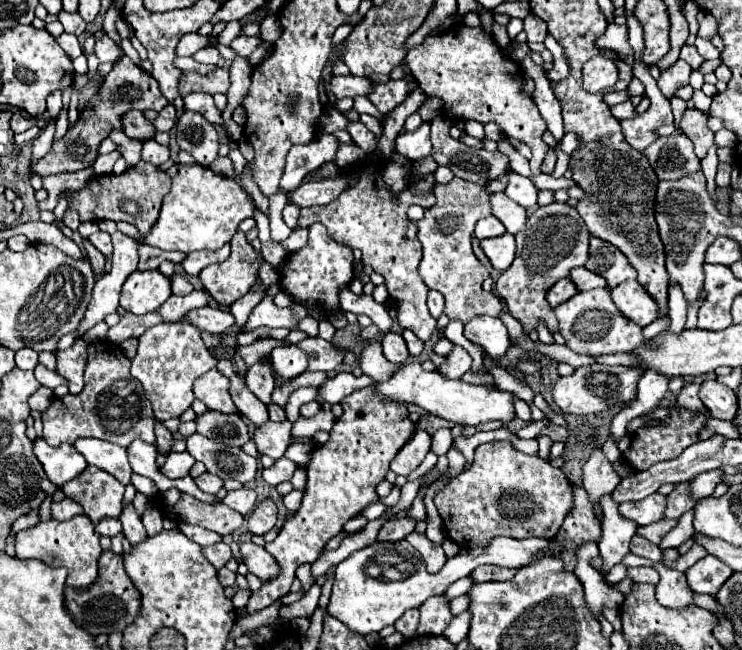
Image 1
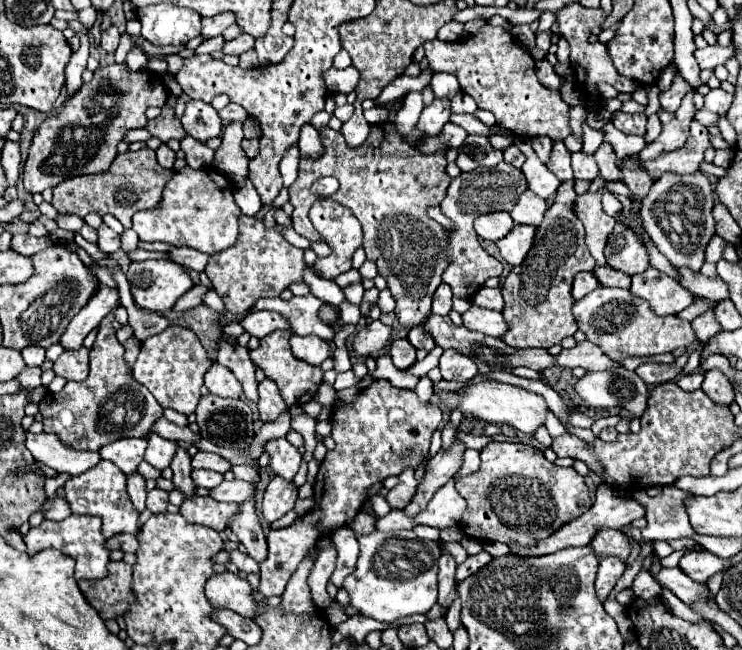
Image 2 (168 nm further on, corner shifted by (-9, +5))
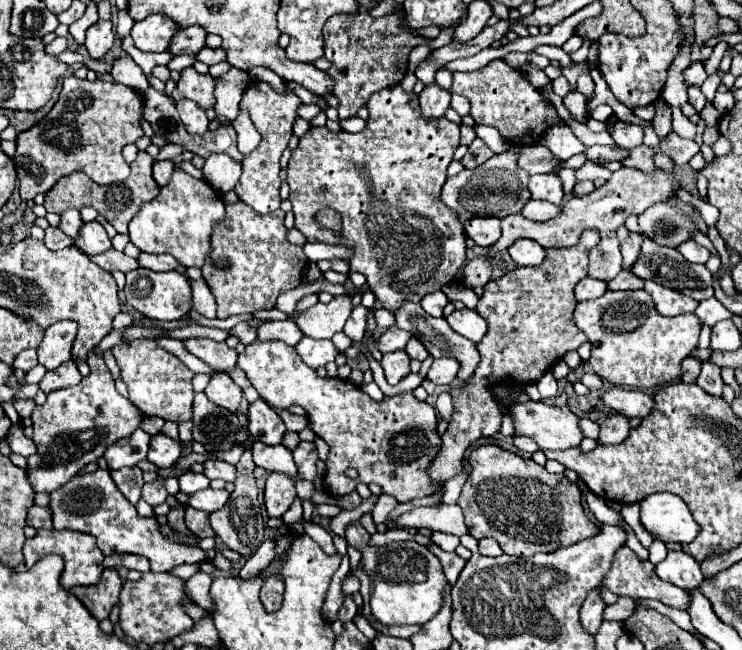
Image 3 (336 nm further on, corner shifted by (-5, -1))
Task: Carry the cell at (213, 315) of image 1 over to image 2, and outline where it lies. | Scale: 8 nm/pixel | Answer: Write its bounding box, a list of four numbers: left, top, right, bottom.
[241,311,291,339]

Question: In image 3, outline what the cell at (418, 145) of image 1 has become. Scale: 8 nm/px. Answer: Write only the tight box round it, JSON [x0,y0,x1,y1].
[419,83,451,121]

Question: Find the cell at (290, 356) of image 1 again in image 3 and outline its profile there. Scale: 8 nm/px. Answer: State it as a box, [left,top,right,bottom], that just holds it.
[297,337,337,369]

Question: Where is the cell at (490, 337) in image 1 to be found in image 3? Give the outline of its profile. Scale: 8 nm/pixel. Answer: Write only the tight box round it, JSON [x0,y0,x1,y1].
[447,309,487,343]

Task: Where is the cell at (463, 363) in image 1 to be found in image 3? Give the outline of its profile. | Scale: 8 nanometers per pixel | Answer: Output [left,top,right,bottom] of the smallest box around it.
[427,357,457,387]

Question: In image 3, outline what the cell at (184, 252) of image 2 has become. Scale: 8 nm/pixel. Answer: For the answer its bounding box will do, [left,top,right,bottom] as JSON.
[139,253,181,271]

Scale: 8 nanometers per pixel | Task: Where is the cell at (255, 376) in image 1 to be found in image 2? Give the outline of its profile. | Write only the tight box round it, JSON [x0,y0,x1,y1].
[257,379,287,423]

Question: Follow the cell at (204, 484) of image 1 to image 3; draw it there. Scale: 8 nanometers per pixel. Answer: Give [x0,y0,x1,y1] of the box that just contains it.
[179,471,209,493]

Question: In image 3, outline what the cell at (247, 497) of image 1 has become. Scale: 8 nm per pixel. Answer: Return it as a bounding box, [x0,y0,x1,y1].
[189,489,229,511]

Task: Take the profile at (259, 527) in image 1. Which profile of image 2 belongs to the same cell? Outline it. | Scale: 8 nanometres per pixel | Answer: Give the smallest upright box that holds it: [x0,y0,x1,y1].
[263,477,297,523]

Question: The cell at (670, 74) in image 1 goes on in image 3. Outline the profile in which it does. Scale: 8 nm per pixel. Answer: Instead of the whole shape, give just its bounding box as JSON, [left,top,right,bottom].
[653,99,671,137]

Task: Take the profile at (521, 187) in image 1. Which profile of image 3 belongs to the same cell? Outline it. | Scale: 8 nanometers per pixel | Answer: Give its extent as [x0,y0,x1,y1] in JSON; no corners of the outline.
[529,175,563,205]

